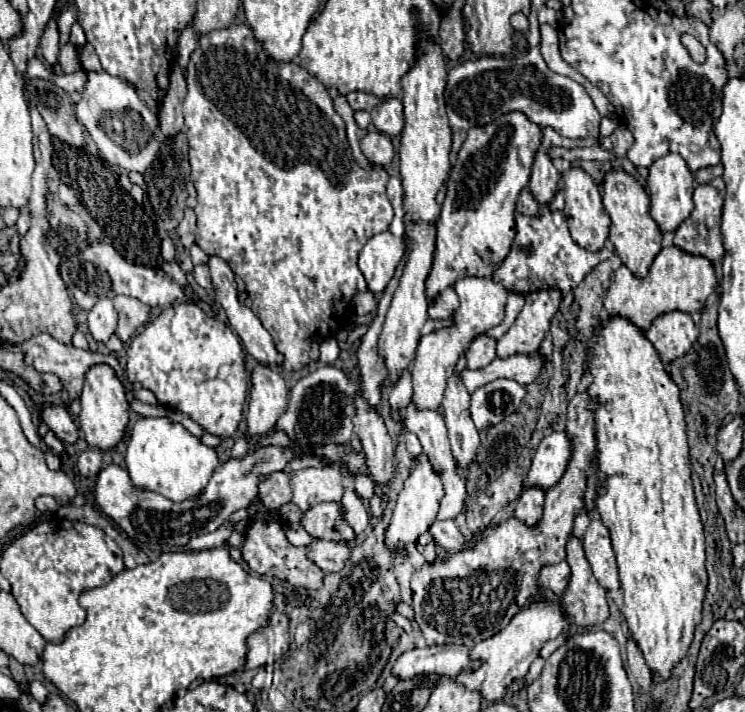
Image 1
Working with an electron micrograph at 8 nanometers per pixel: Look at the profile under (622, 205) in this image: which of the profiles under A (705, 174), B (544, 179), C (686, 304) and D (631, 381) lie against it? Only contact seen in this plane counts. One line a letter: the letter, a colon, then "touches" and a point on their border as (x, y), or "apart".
A: apart
B: apart
C: touches (648, 270)
D: apart

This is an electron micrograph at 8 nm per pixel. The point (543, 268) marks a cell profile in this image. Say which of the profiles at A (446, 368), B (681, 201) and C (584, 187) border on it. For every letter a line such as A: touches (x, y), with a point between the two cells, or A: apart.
A: touches (501, 284)
B: apart
C: touches (574, 239)

